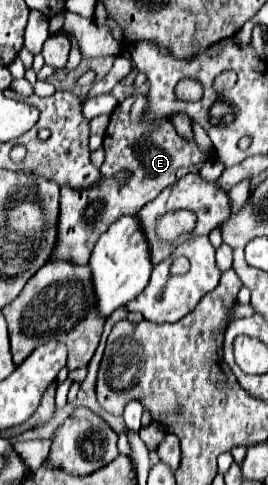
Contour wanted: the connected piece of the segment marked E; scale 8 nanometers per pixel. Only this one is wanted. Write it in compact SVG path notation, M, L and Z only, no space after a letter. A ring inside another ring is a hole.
M131 94L111 114L111 122L105 134L105 160L101 166L101 182L89 186L89 190L73 190L71 186L61 188L61 214L59 214L59 244L51 260L63 258L73 264L87 264L97 238L121 216L135 214L157 198L157 194L183 178L185 174L197 174L203 164L211 158L211 152L203 152L195 140L185 140L177 134L171 120L161 120L159 126L149 128L143 122L147 112L147 96ZM117 172L131 172L125 182L115 178Z

